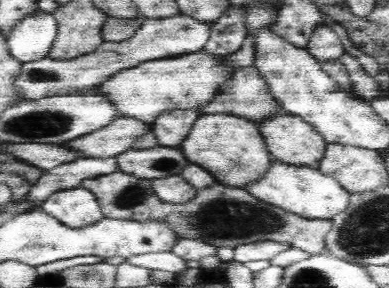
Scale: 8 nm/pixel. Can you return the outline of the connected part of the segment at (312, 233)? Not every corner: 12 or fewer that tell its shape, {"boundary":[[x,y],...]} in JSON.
{"boundary":[[122,171],[82,179],[106,219],[162,224],[215,247],[326,253],[333,221],[220,183],[162,201]]}

